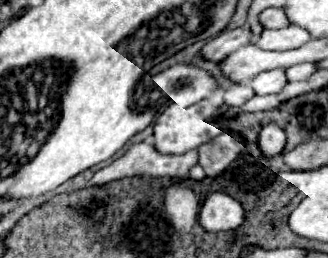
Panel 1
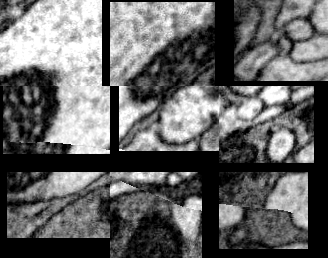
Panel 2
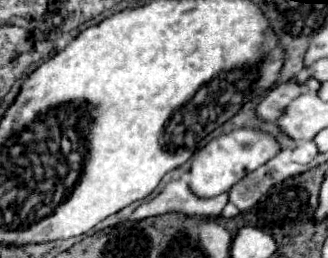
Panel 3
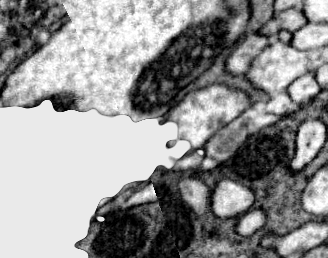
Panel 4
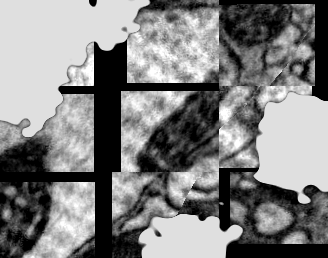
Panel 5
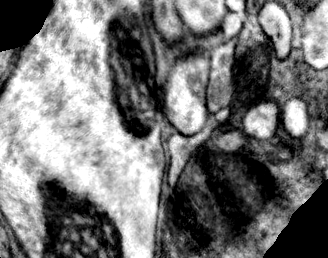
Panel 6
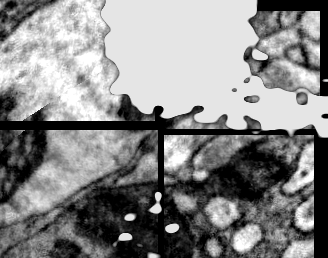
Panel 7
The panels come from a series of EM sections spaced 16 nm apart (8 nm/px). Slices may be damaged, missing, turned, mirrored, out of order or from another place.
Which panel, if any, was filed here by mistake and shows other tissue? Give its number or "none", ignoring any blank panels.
none

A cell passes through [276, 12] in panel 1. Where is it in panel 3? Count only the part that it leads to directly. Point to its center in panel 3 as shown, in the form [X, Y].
[324, 70]

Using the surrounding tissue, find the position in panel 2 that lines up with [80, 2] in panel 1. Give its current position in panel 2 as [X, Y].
[92, 38]

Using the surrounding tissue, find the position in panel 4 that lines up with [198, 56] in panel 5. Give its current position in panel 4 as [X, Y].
[177, 7]

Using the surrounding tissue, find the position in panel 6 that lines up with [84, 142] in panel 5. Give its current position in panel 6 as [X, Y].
[80, 140]

